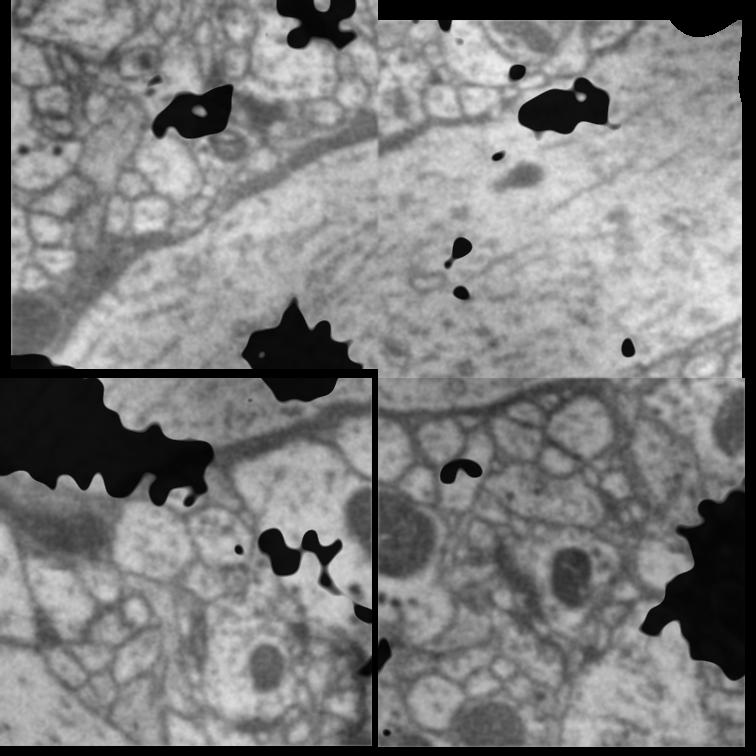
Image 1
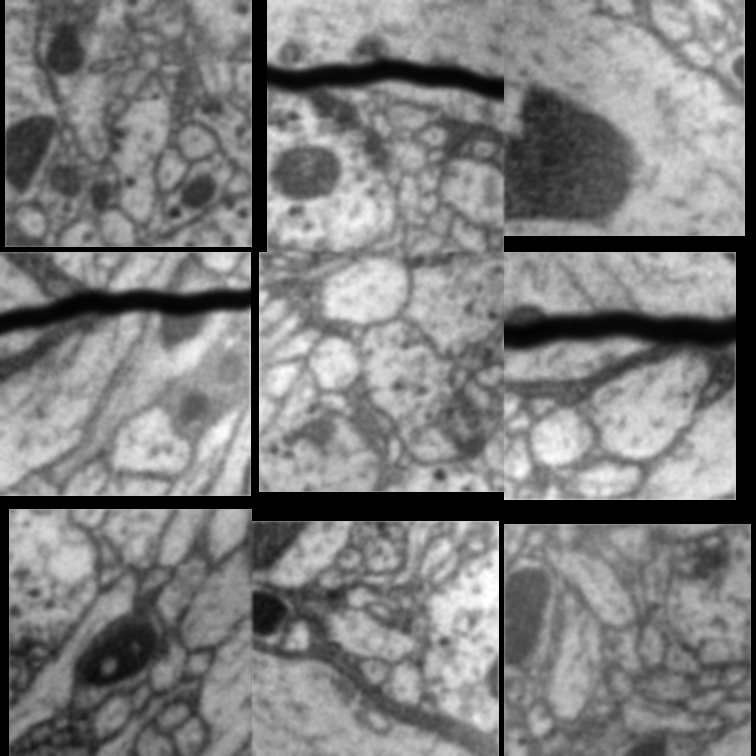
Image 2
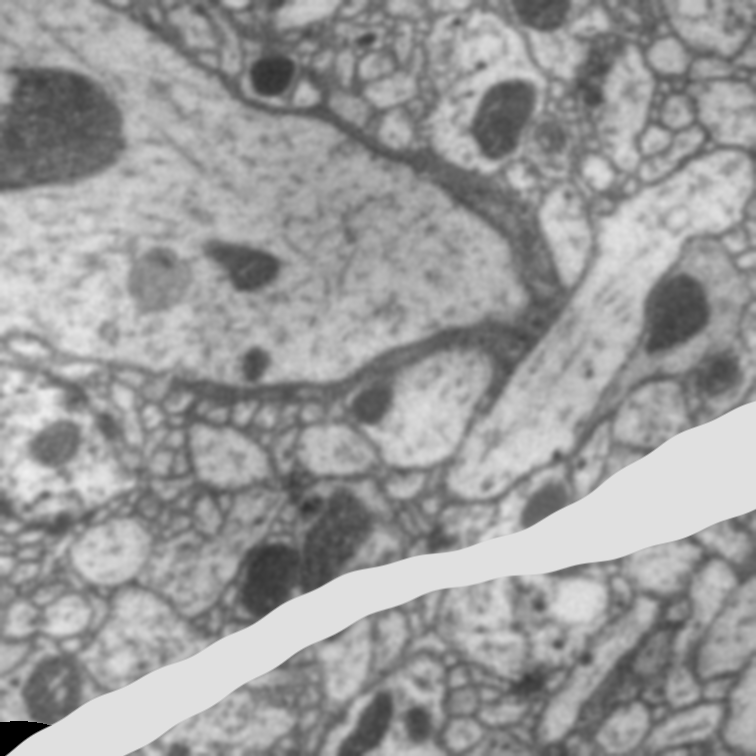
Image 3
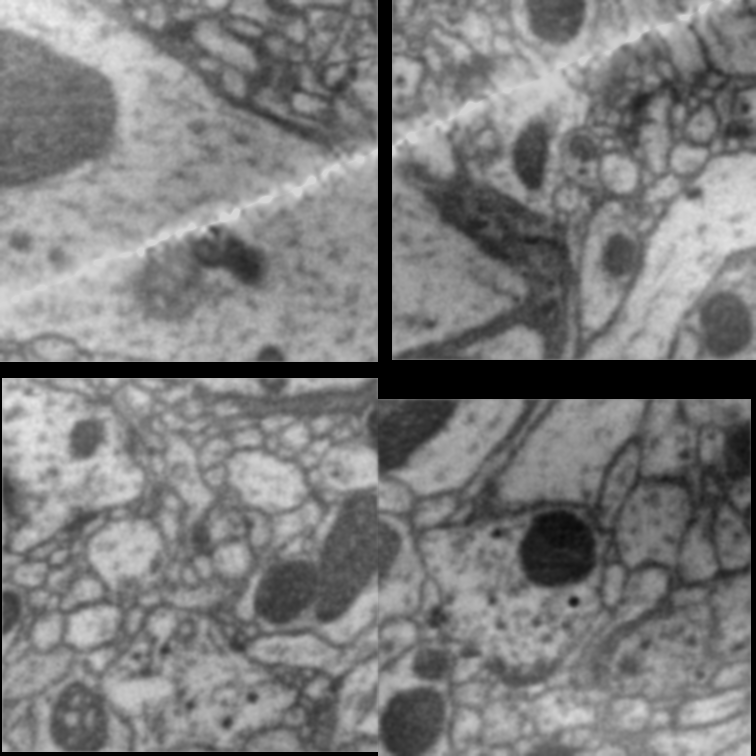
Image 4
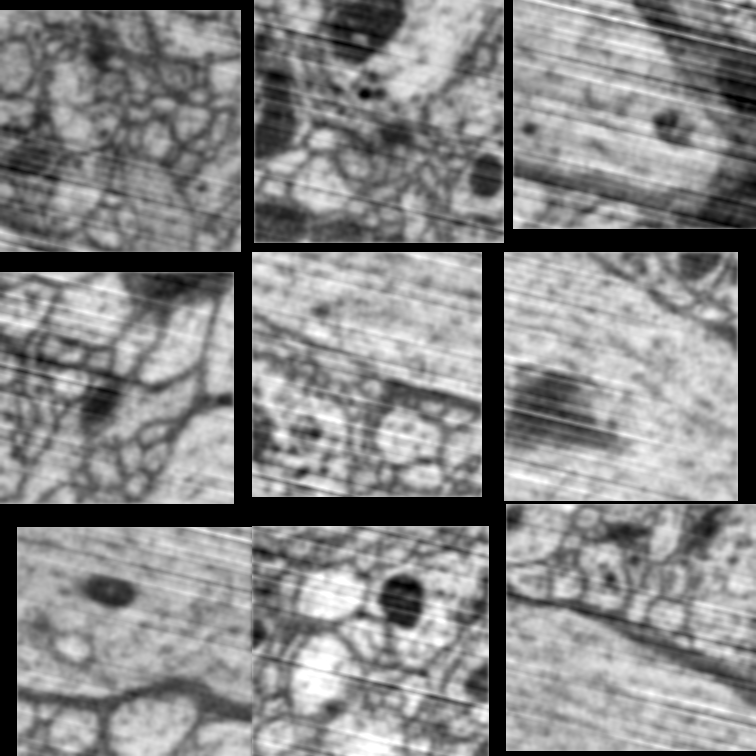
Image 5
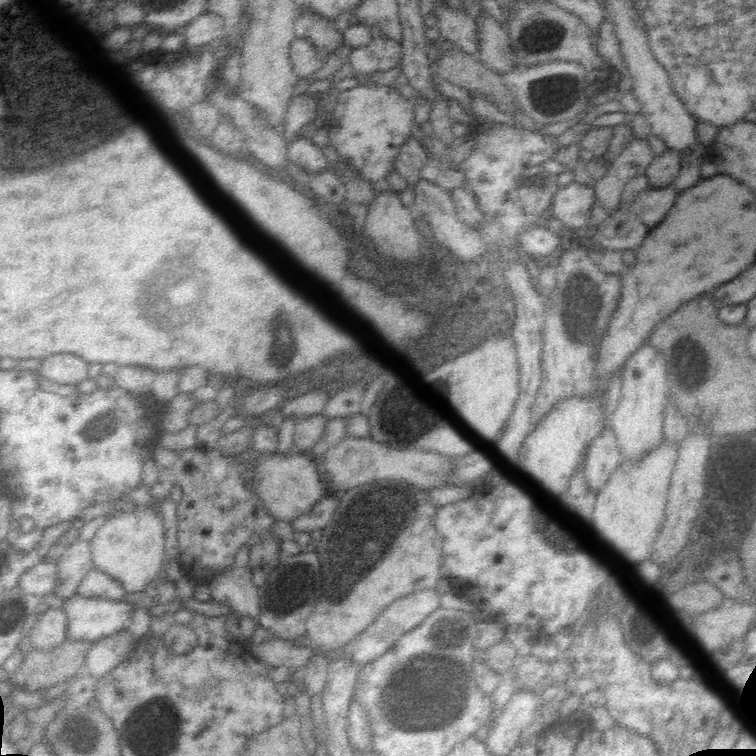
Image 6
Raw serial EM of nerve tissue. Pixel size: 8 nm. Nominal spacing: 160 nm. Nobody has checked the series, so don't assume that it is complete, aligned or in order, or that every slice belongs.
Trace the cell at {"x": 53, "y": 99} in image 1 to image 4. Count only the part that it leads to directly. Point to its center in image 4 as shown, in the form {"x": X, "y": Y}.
{"x": 702, "y": 125}

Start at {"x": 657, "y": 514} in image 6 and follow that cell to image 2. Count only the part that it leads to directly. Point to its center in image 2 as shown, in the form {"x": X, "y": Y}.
{"x": 136, "y": 523}

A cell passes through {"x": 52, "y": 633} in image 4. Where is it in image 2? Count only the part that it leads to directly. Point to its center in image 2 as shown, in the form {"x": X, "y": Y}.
{"x": 277, "y": 383}

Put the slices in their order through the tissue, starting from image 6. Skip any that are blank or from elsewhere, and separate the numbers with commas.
6, 4, 3, 2, 5, 1

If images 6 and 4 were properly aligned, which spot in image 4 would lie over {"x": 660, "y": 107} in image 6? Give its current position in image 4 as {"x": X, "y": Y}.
{"x": 688, "y": 79}

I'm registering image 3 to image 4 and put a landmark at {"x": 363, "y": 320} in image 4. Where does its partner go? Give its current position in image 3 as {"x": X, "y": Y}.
{"x": 341, "y": 310}

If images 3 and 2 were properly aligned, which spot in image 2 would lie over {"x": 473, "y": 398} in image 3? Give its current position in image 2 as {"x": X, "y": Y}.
{"x": 714, "y": 384}

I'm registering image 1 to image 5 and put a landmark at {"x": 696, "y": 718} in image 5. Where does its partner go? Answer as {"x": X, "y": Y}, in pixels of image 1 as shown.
{"x": 324, "y": 210}

